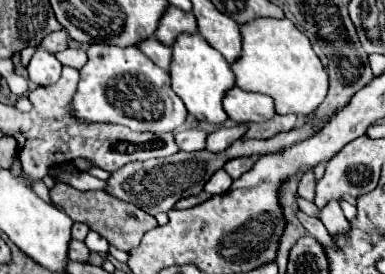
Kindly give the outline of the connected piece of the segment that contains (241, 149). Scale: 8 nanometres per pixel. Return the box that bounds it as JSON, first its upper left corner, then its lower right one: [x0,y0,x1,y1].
[107,120,325,216]

